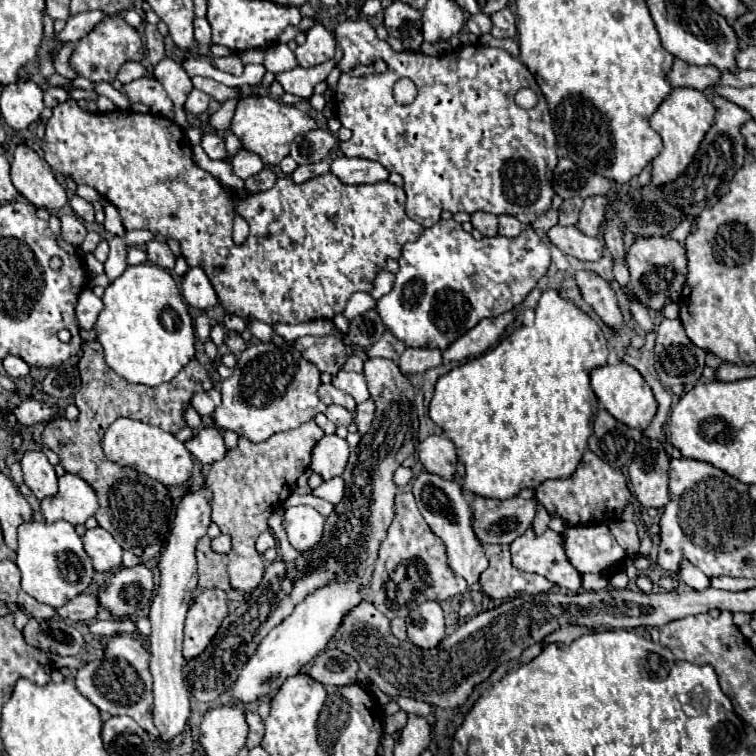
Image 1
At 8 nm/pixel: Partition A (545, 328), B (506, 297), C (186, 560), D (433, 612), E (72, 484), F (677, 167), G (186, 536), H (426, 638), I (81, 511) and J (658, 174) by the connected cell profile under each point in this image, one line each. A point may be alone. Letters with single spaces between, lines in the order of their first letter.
A
B
C G
D H
E I
F J

